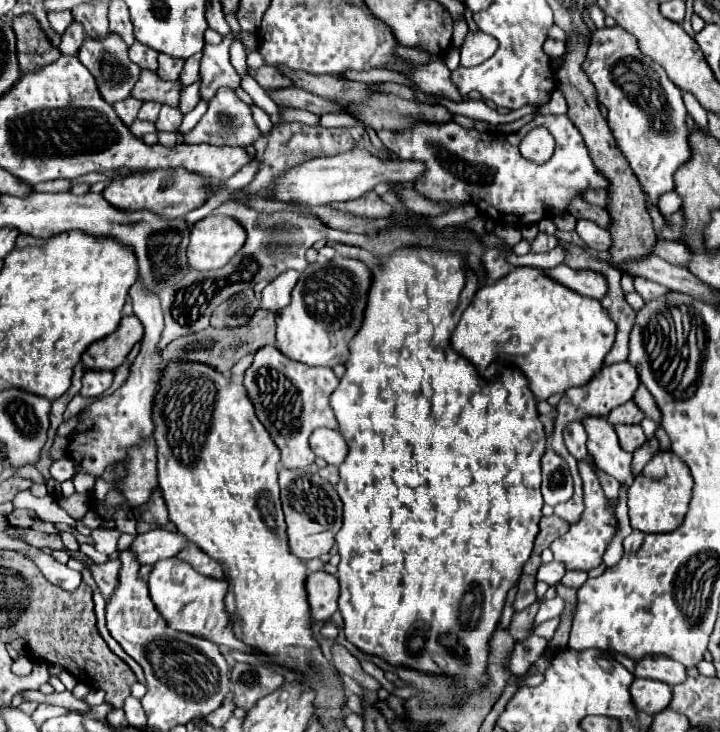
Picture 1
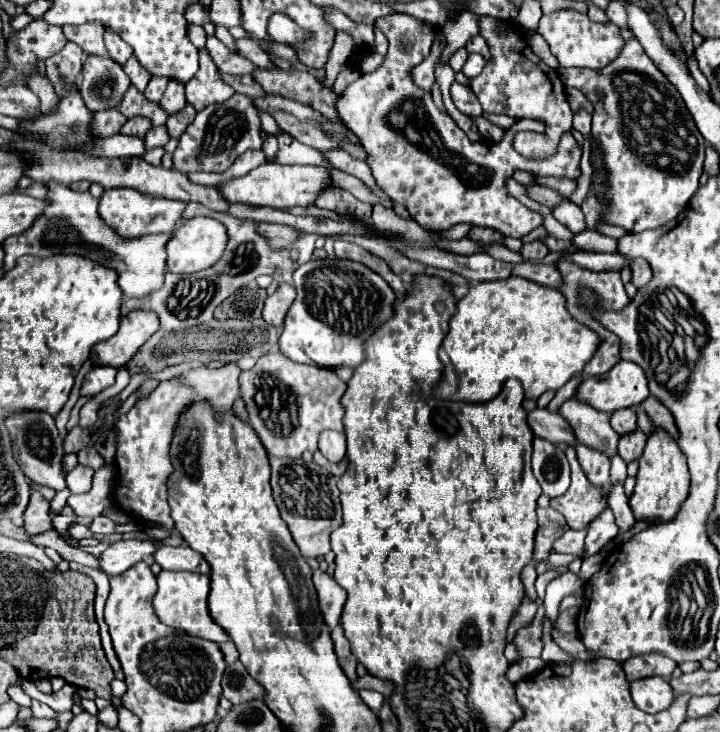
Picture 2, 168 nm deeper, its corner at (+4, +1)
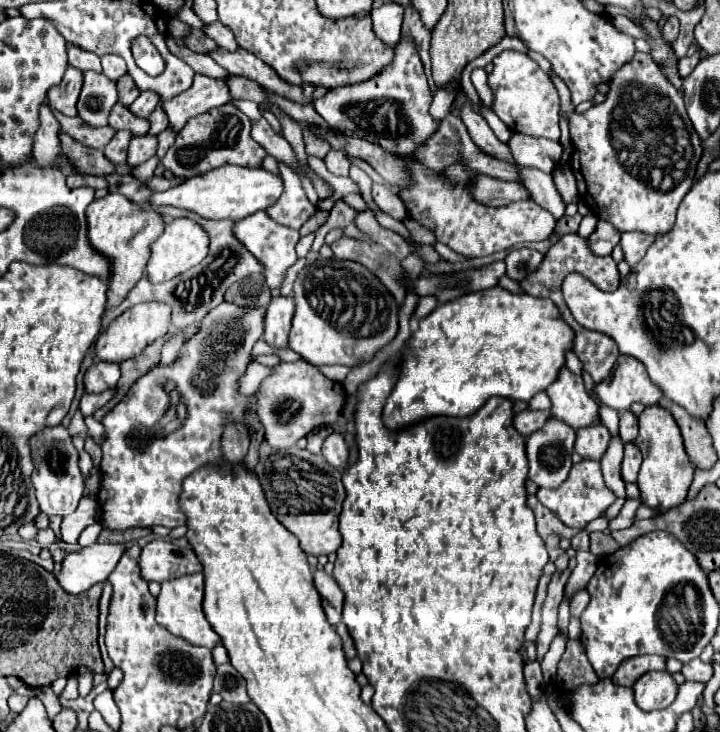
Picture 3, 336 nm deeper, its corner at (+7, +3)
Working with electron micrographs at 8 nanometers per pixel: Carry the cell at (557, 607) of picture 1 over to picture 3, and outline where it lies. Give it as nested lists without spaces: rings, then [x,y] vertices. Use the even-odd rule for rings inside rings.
[[[580,590],[580,592],[576,594],[576,598],[572,598],[572,602],[570,602],[570,614],[578,618],[578,616],[582,614],[582,610],[588,606],[588,600],[590,600],[588,592],[586,592],[586,590]]]

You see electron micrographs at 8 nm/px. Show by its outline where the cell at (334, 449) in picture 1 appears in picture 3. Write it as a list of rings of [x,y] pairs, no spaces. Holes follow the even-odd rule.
[[[332,432],[322,446],[322,456],[326,458],[328,464],[336,468],[346,468],[348,464],[348,446],[344,442],[344,436],[338,432]]]

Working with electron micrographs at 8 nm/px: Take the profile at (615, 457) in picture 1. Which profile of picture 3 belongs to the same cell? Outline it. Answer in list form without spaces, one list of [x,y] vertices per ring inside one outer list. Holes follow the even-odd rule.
[[[566,366],[560,370],[554,384],[546,390],[552,400],[552,414],[572,428],[584,428],[598,420],[598,404],[586,394],[582,376],[570,372]]]

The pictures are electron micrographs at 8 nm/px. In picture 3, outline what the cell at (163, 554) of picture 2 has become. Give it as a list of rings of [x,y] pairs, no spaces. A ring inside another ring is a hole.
[[[152,540],[142,548],[140,554],[140,576],[146,582],[166,582],[186,574],[202,572],[192,548],[178,548],[170,540]]]

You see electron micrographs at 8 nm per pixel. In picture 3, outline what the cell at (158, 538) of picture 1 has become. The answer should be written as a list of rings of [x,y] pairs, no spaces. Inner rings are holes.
[[[94,544],[80,548],[62,560],[62,570],[56,578],[64,592],[82,594],[90,586],[108,580],[122,554],[124,546],[120,544]]]

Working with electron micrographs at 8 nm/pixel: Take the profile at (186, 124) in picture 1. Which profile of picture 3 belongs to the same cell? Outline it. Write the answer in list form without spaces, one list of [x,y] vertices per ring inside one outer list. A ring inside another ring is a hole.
[[[155,155],[152,158],[150,158],[148,161],[146,161],[145,163],[132,169],[131,174],[135,178],[141,181],[146,181],[153,176],[154,170],[158,164],[159,164],[159,160],[157,156]]]

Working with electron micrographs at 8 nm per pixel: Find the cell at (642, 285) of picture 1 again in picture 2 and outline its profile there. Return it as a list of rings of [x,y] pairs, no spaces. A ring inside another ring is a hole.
[[[635,258],[633,264],[631,264],[631,272],[633,272],[633,280],[631,280],[631,282],[633,282],[637,288],[643,288],[643,286],[649,284],[649,280],[651,280],[651,268],[649,268],[647,260]]]

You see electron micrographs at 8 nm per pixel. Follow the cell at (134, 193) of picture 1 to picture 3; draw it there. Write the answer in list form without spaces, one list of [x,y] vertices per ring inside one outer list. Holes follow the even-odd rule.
[[[108,194],[102,200],[94,200],[86,210],[88,222],[88,242],[98,254],[108,258],[110,276],[108,276],[108,308],[118,306],[128,290],[136,286],[136,282],[144,276],[150,244],[164,230],[164,222],[154,210],[140,210],[138,204],[132,204],[122,194]]]

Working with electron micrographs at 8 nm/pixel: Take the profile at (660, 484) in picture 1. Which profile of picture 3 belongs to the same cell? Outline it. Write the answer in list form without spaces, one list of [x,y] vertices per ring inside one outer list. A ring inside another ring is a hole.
[[[646,406],[644,412],[638,416],[640,420],[640,436],[636,438],[636,446],[640,448],[644,462],[638,474],[638,488],[642,494],[642,504],[650,508],[658,508],[662,512],[680,506],[686,500],[688,488],[692,484],[692,474],[694,466],[684,450],[682,438],[680,438],[680,428],[676,426],[676,420],[668,410],[662,406]]]

